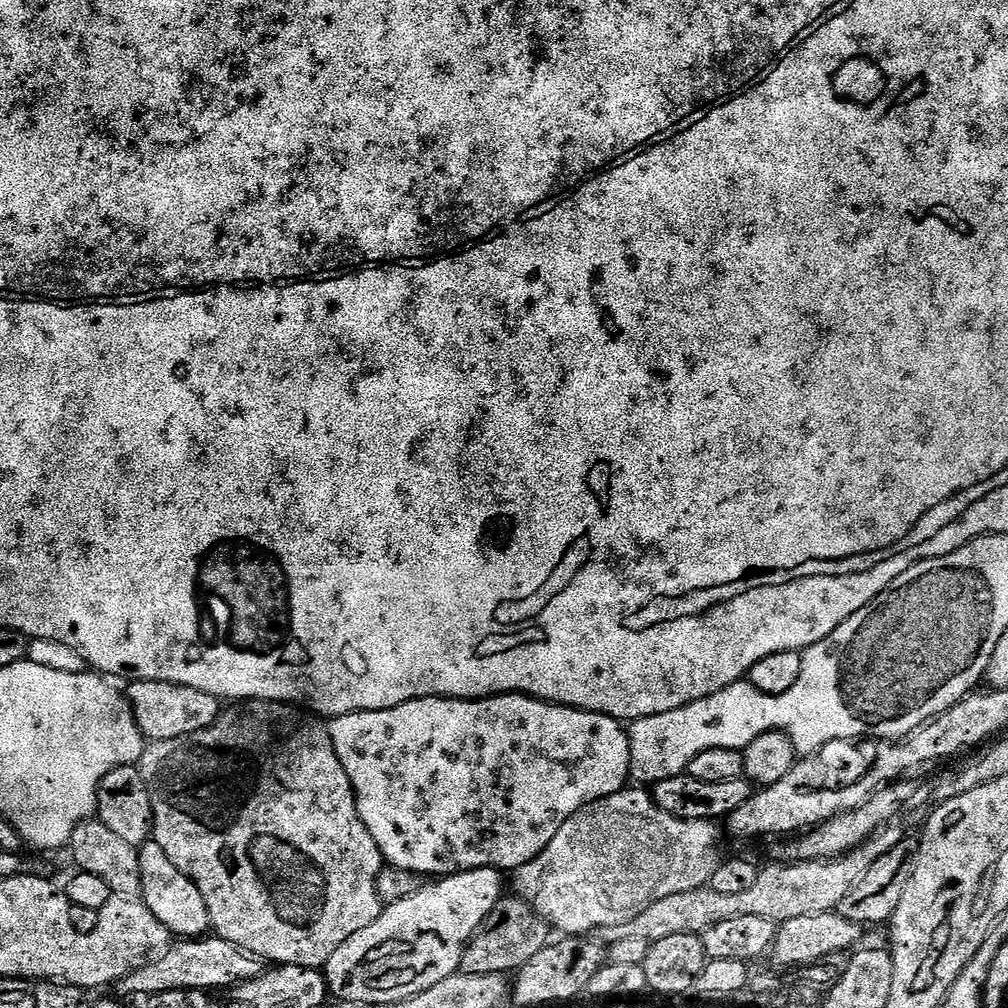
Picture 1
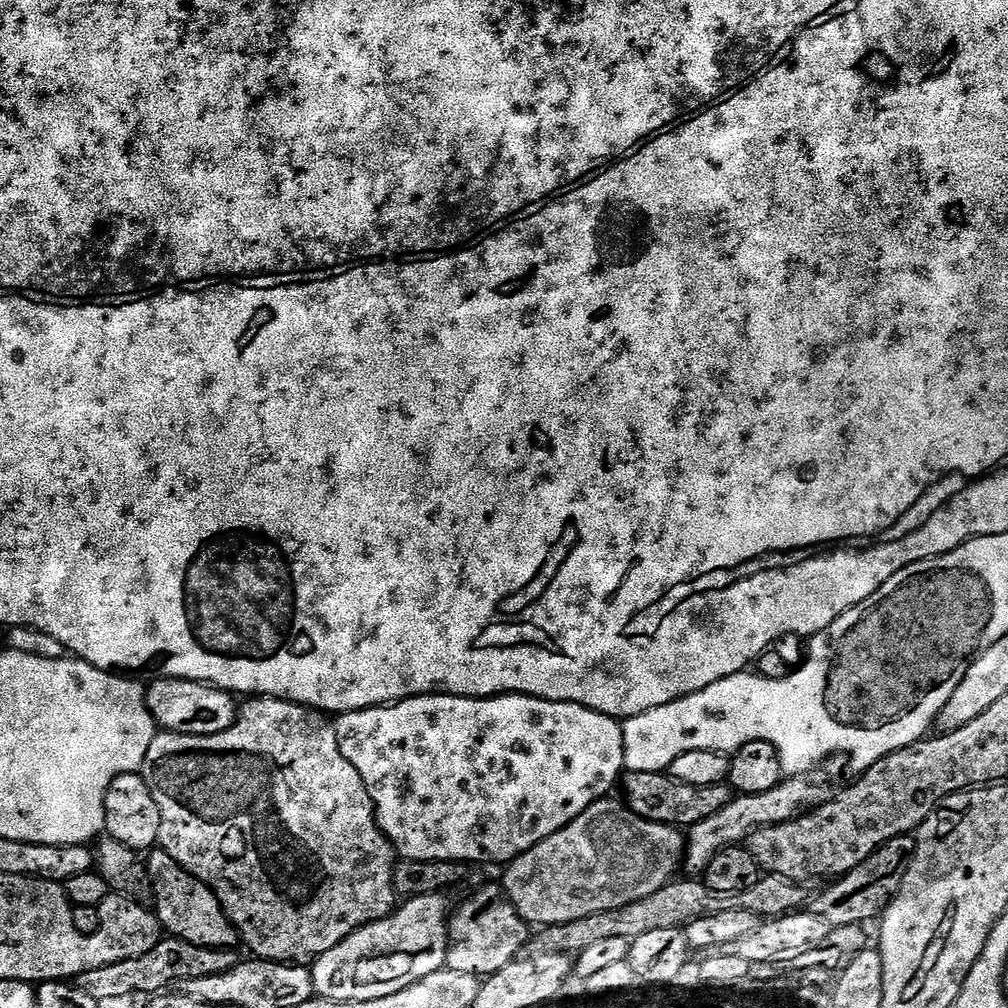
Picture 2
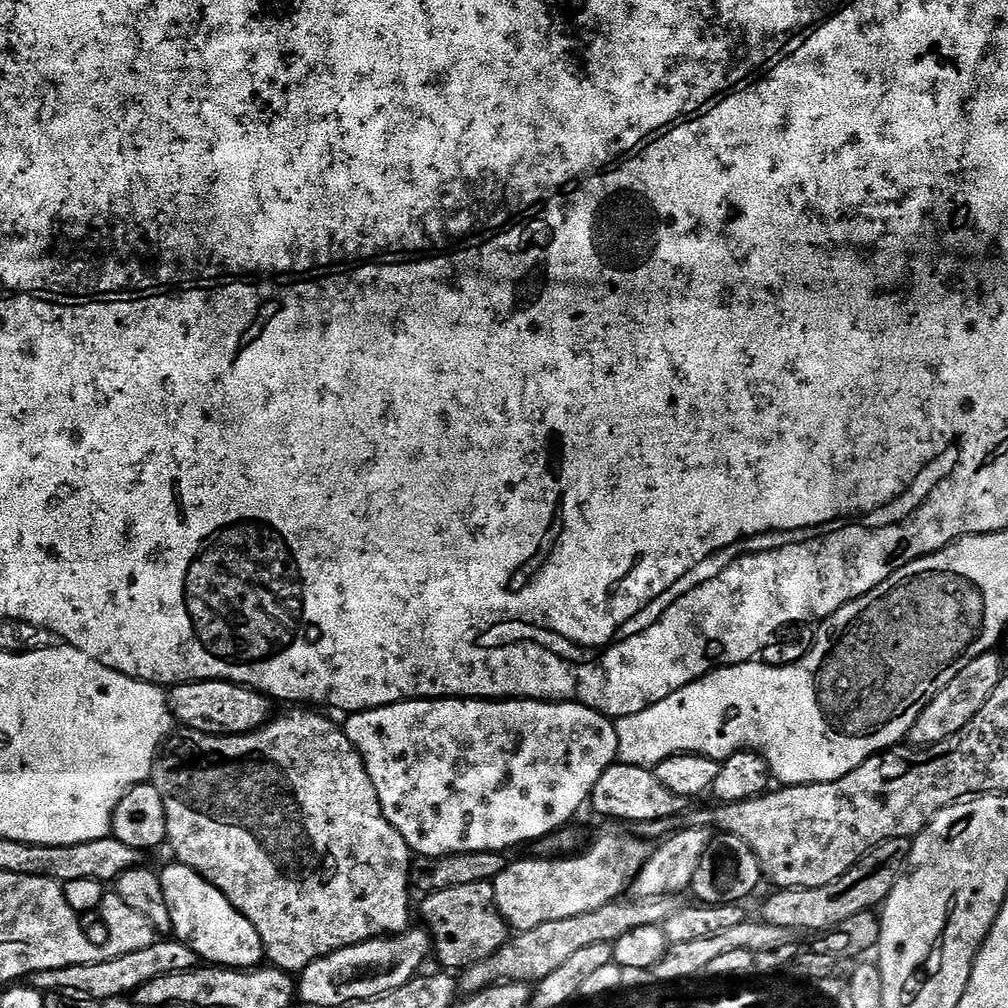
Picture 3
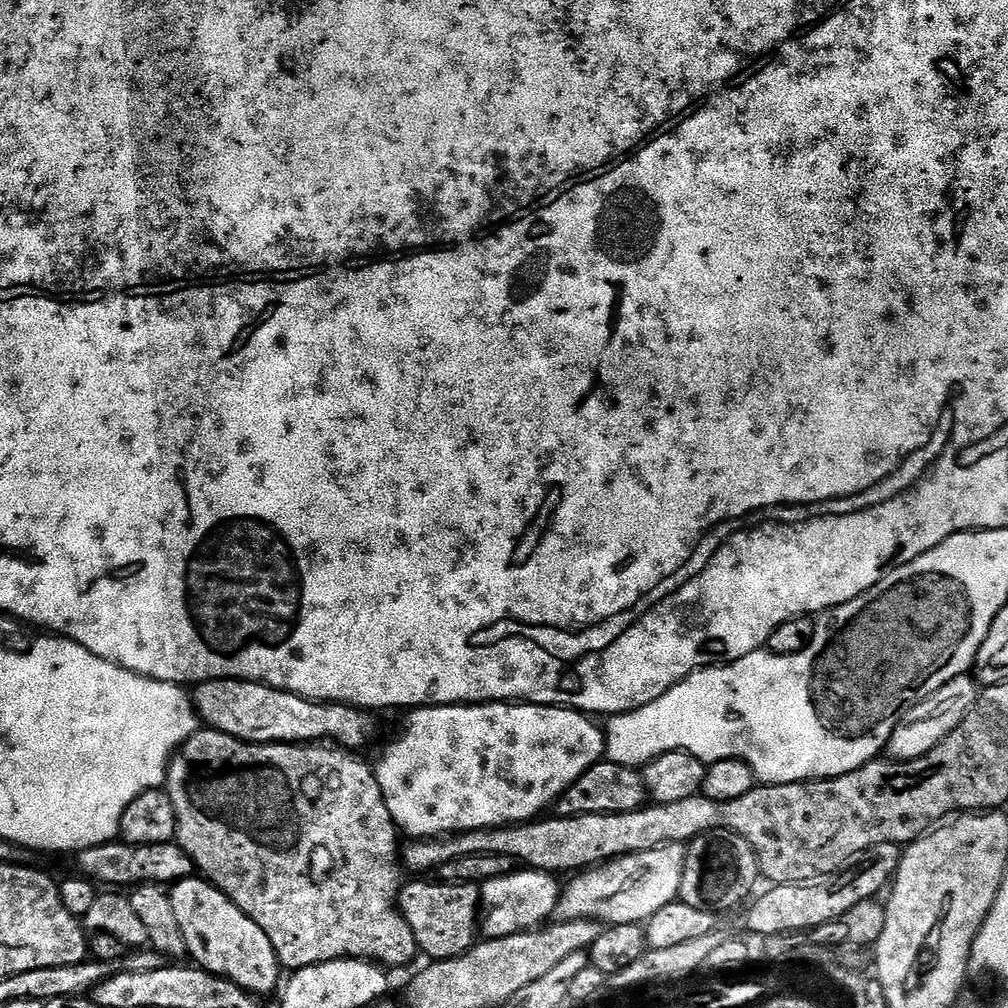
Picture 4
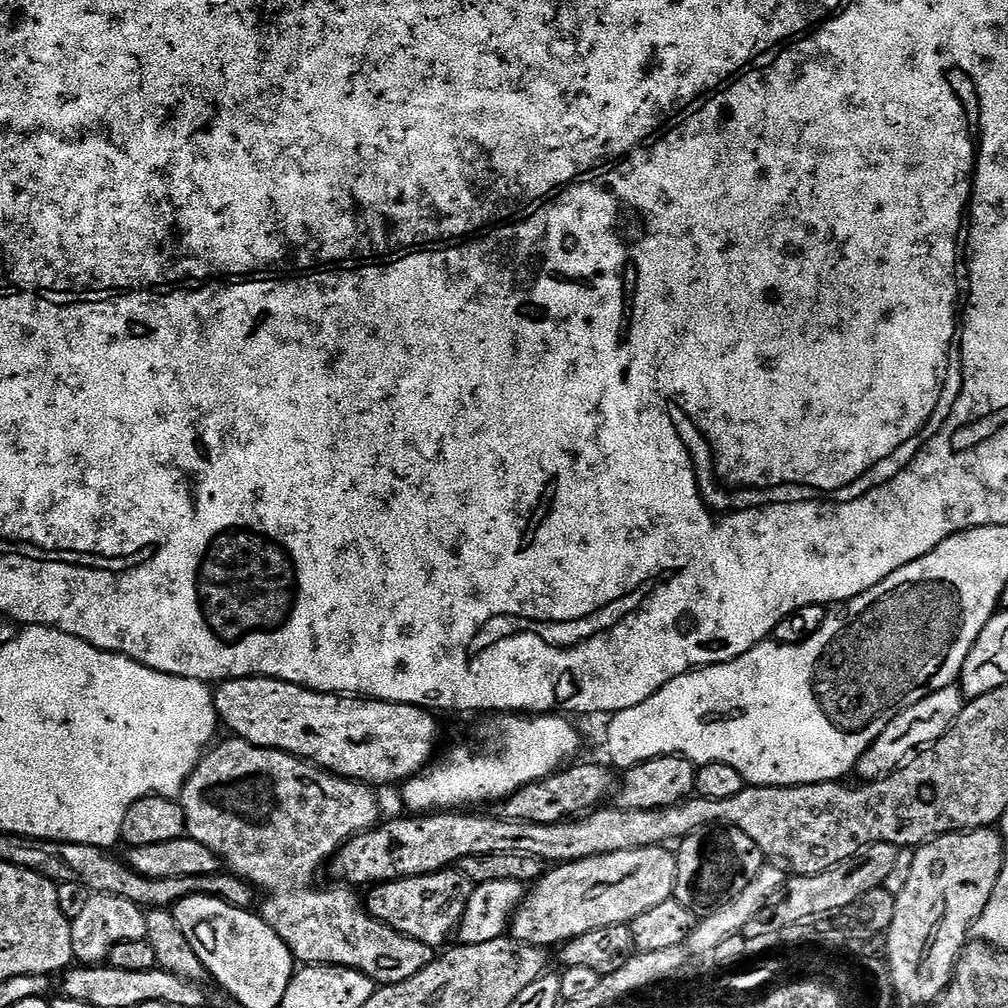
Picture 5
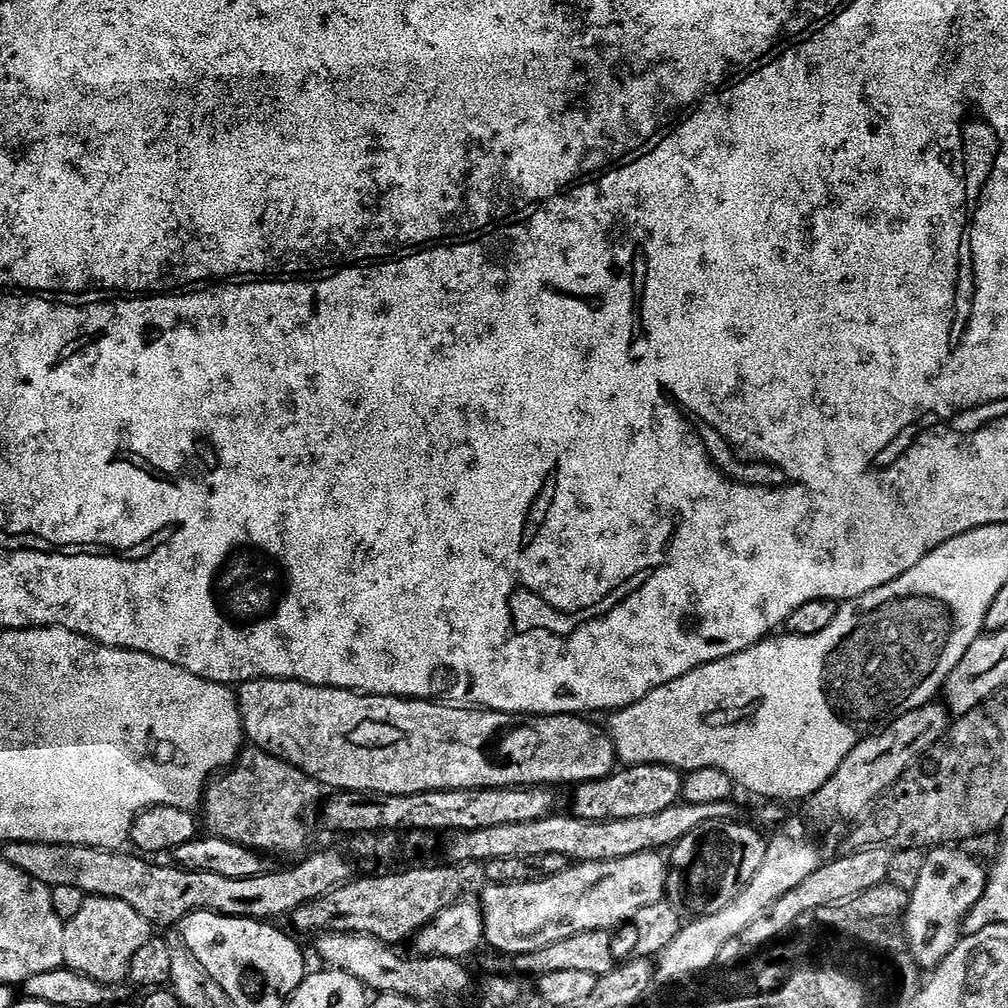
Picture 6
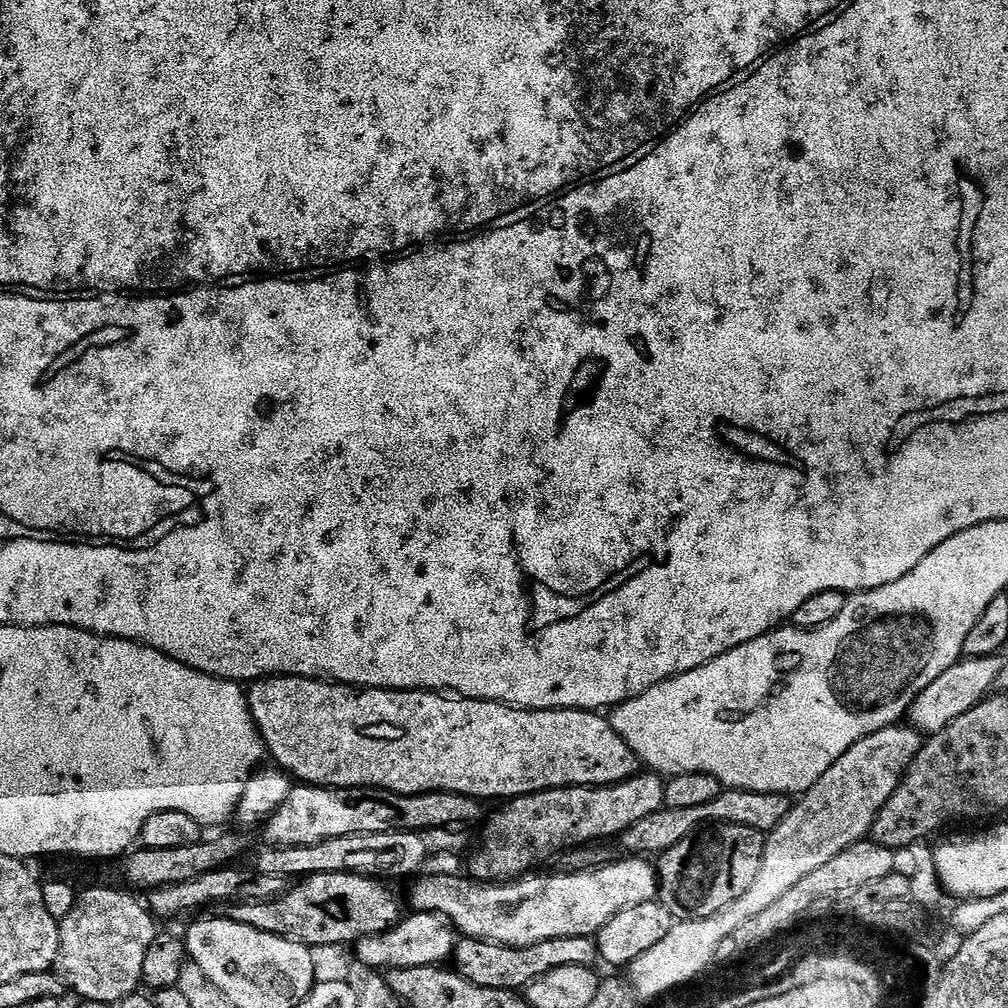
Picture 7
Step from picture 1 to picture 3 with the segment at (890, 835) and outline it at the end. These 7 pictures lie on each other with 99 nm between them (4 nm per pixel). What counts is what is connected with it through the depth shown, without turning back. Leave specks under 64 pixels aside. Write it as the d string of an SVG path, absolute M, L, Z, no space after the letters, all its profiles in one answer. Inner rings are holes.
M660 896L657 900L631 899L626 904L613 902L598 906L598 910L593 912L574 914L574 918L558 918L558 922L542 922L542 926L534 926L534 930L515 933L511 937L513 940L505 939L493 956L463 969L458 980L459 991L471 994L494 984L511 982L531 985L542 981L546 974L554 974L558 966L563 966L574 953L583 948L594 946L598 942L613 945L618 938L622 938L622 934L635 930L638 926L662 926L666 918L670 918L678 909L678 900L674 896Z

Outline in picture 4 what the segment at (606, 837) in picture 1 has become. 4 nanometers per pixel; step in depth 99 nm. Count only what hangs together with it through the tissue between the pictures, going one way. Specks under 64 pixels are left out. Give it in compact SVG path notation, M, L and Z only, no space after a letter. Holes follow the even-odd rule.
M517 870L509 876L483 881L480 888L483 935L497 940L541 927L555 913L556 903L560 901L562 884L556 880L559 879L550 872Z

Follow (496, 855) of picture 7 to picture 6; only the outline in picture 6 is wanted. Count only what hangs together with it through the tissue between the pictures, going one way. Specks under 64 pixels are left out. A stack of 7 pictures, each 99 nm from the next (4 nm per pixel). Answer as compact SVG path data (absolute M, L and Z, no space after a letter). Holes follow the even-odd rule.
M638 764L623 770L617 770L601 780L579 785L573 791L576 793L572 796L571 811L581 820L617 820L658 814L681 803L680 791L684 785L684 776L679 768L671 768L665 764Z

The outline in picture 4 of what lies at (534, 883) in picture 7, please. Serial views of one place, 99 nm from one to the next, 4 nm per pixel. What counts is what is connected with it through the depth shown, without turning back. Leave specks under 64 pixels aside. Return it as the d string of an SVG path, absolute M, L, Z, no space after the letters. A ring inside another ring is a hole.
M663 844L661 848L645 852L629 852L626 856L617 856L599 866L593 866L573 875L569 884L563 885L560 901L556 903L554 913L557 921L562 920L599 920L601 925L638 924L643 925L662 906L672 904L680 895L682 874L686 862L687 847L682 844Z

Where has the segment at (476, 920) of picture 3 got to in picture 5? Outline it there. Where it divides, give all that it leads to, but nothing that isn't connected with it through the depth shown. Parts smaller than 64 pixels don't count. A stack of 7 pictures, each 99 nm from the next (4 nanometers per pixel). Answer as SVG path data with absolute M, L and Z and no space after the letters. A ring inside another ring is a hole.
M459 870L402 878L392 880L388 884L375 885L371 889L372 897L366 900L366 907L374 919L398 930L398 934L409 936L426 946L440 950L449 943L447 940L451 936L453 939L459 933L473 887L474 885Z

